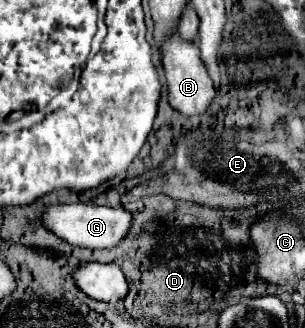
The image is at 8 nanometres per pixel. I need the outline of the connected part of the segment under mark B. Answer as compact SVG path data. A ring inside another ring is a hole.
M174 32L170 36L170 40L164 44L162 62L164 62L162 68L164 68L164 76L166 76L166 90L168 90L168 104L186 118L192 118L196 114L206 114L206 110L212 106L216 92L212 88L212 80L206 72L206 66L200 60L198 42L184 42Z

